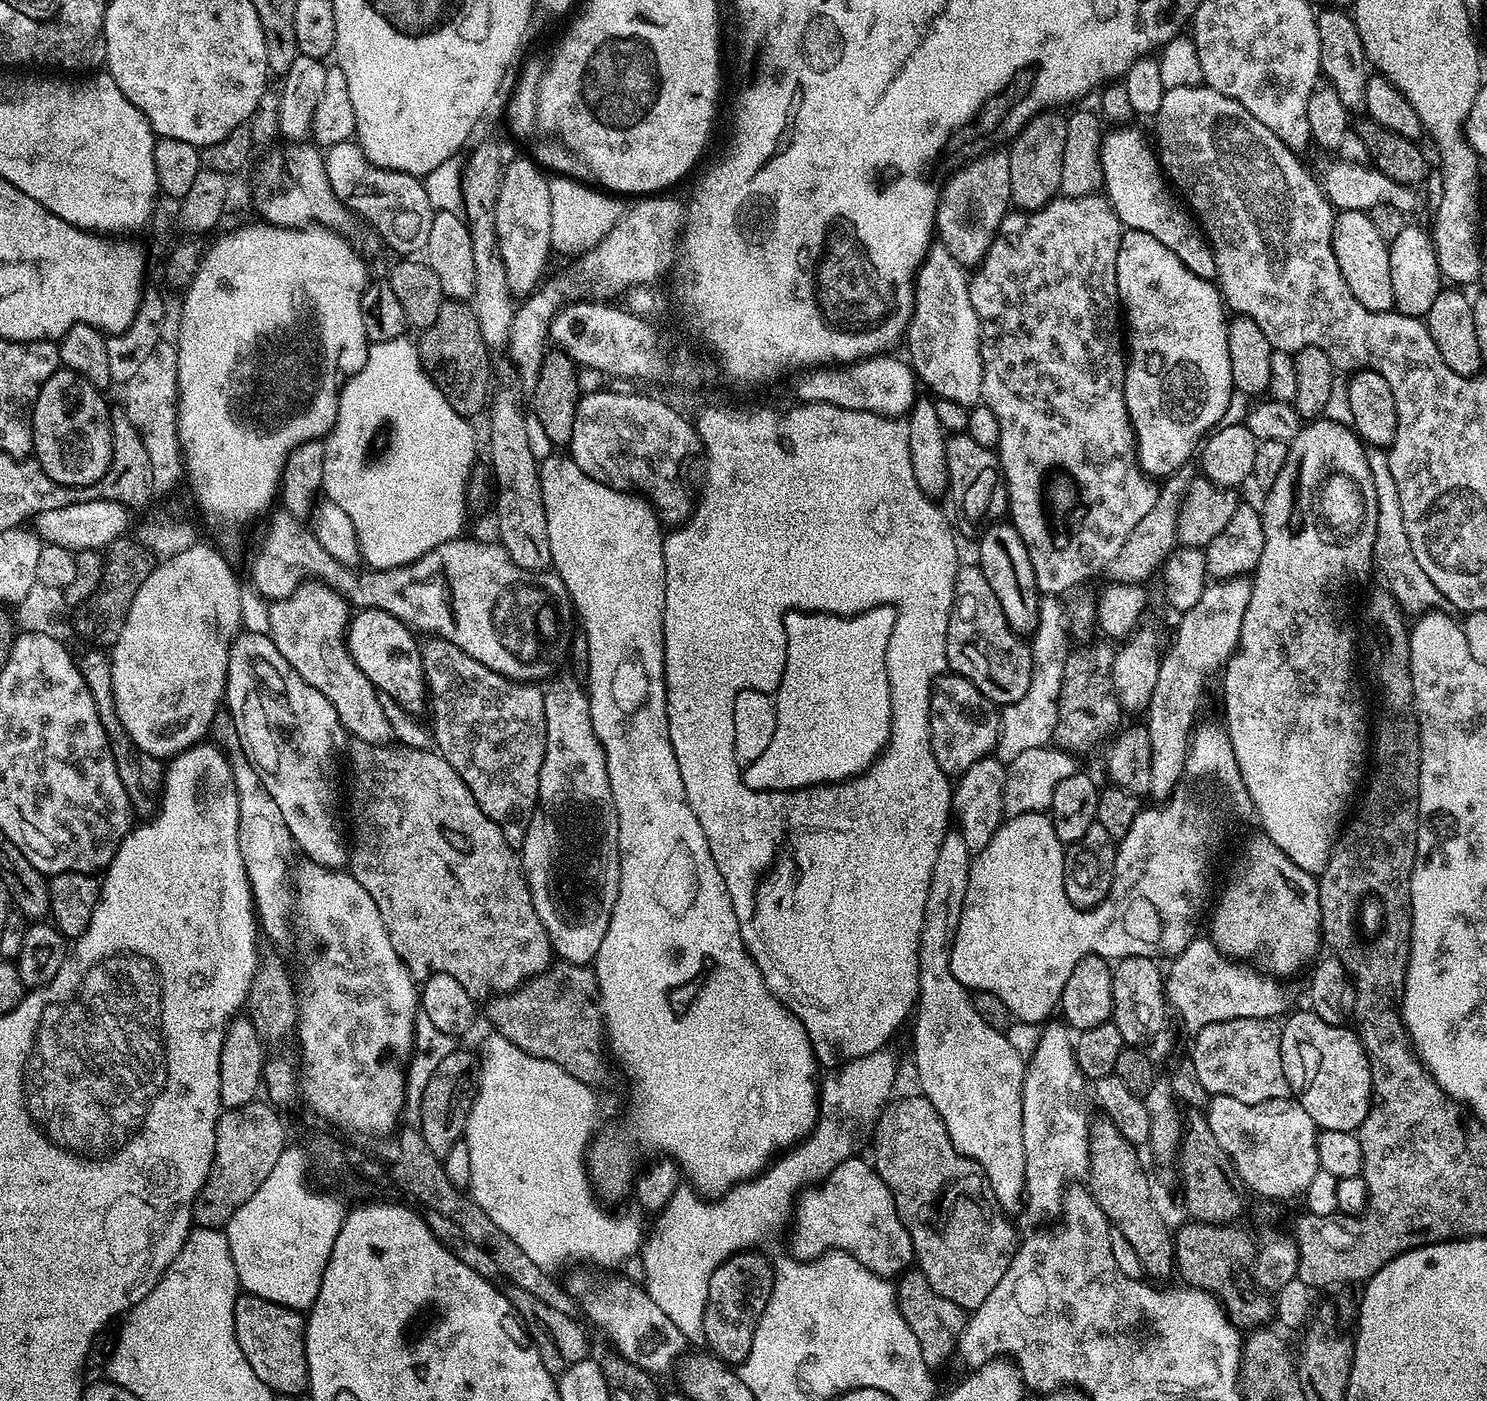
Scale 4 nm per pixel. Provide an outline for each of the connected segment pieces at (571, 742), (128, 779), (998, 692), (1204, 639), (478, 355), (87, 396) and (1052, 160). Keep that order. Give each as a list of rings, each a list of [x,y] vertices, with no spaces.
[[[553,675],[544,688],[544,709],[546,710],[546,754],[540,771],[540,803],[536,805],[536,813],[532,815],[530,826],[526,830],[522,849],[522,867],[528,880],[528,889],[534,902],[534,910],[538,910],[538,918],[542,918],[542,926],[546,926],[546,934],[552,943],[553,953],[560,960],[571,964],[591,965],[598,954],[598,946],[602,946],[602,938],[606,938],[606,926],[610,926],[610,914],[614,910],[614,902],[618,898],[620,885],[620,847],[618,846],[618,810],[614,806],[614,794],[610,790],[610,778],[606,766],[604,747],[594,734],[594,722],[590,718],[590,702],[583,683],[580,684],[572,676]]]
[[[98,651],[102,652],[84,652],[78,656],[80,673],[86,682],[86,690],[90,690],[90,698],[94,698],[94,706],[98,718],[102,722],[102,730],[106,730],[106,742],[110,746],[110,754],[114,754],[114,766],[118,766],[118,778],[122,778],[122,786],[126,786],[129,805],[135,811],[137,808],[140,812],[149,811],[148,813],[151,813],[154,801],[164,783],[165,765],[157,757],[146,754],[146,750],[139,748],[134,742],[134,738],[130,738],[130,734],[126,734],[126,726],[122,726],[114,706],[112,661],[107,651]]]
[[[961,566],[956,575],[952,613],[946,634],[946,658],[953,673],[968,679],[998,706],[1018,702],[1030,685],[1029,641],[1015,632],[1002,614],[998,594],[990,590],[979,566]]]
[[[1233,578],[1209,583],[1198,602],[1179,617],[1180,625],[1172,636],[1172,645],[1160,657],[1158,682],[1154,682],[1154,690],[1150,694],[1146,707],[1146,727],[1150,736],[1150,784],[1147,795],[1159,802],[1172,795],[1173,788],[1181,783],[1184,775],[1184,758],[1188,753],[1188,738],[1194,727],[1194,712],[1211,672],[1219,673],[1240,643],[1240,627],[1246,614],[1246,606],[1250,602],[1252,581],[1248,578]]]
[[[445,299],[442,310],[438,310],[438,319],[434,326],[419,333],[418,347],[420,361],[428,372],[428,377],[442,390],[446,402],[458,410],[458,414],[475,418],[490,404],[490,393],[494,388],[492,380],[492,360],[490,349],[482,338],[482,326],[474,314],[471,303]]]
[[[61,370],[54,373],[42,386],[32,411],[32,450],[34,458],[46,470],[54,482],[71,488],[85,488],[97,484],[106,474],[112,461],[112,417],[108,404],[104,401],[105,393],[95,388],[86,378],[78,374]]]
[[[1045,110],[1032,117],[1013,137],[1013,144],[1008,148],[1010,158],[1010,192],[1012,204],[1019,211],[1036,211],[1044,208],[1058,193],[1062,176],[1062,157],[1065,153],[1067,119],[1056,110]]]

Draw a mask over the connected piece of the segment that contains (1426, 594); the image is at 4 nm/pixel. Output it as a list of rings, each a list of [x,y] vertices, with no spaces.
[[[1369,447],[1367,453],[1370,474],[1374,478],[1374,490],[1378,494],[1378,522],[1372,555],[1375,567],[1389,580],[1386,587],[1405,613],[1422,614],[1427,610],[1447,609],[1448,599],[1444,597],[1442,590],[1438,590],[1438,586],[1434,586],[1434,582],[1430,582],[1426,570],[1418,566],[1418,558],[1414,558],[1414,550],[1410,550],[1406,522],[1402,522],[1402,502],[1398,502],[1398,486],[1394,486],[1394,474],[1390,474],[1387,451]]]

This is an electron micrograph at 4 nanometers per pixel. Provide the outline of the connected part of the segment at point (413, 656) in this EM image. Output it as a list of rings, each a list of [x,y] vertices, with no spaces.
[[[365,608],[348,621],[348,649],[362,674],[370,678],[377,692],[394,698],[407,712],[420,714],[426,708],[426,685],[424,663],[420,657],[421,645],[418,640],[416,644],[415,638],[413,629],[394,618],[394,614],[386,614],[386,610]]]

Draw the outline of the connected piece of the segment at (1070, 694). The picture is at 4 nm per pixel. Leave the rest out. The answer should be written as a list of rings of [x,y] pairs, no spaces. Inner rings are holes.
[[[1081,643],[1069,651],[1062,673],[1061,694],[1057,700],[1057,725],[1054,726],[1052,740],[1055,747],[1073,754],[1081,754],[1087,748],[1094,747],[1099,740],[1107,741],[1121,723],[1122,709],[1116,700],[1112,681],[1116,648],[1111,643],[1092,643]]]

